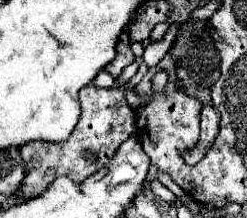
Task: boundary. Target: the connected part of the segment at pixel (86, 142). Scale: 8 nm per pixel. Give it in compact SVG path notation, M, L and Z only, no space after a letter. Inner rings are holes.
M93 84L85 86L85 88L79 92L81 118L79 118L77 126L75 126L73 134L71 134L65 142L61 142L61 144L29 142L29 144L25 144L25 146L21 148L21 158L23 158L23 162L25 162L27 172L25 172L25 178L23 178L23 182L21 182L21 186L19 186L19 192L17 192L19 198L35 198L35 196L39 196L39 194L41 194L55 178L59 178L59 176L67 176L67 178L71 178L71 180L75 180L75 182L83 182L87 176L91 176L93 172L97 172L99 168L103 168L103 166L115 156L115 150L135 132L135 112L129 108L129 104L127 104L127 100L125 100L125 96L123 96L125 88L127 88L127 86L123 86L123 88L97 88L97 86L93 86ZM85 150L93 150L93 152L97 154L97 160L95 160L95 162L85 160L85 156L83 156Z

